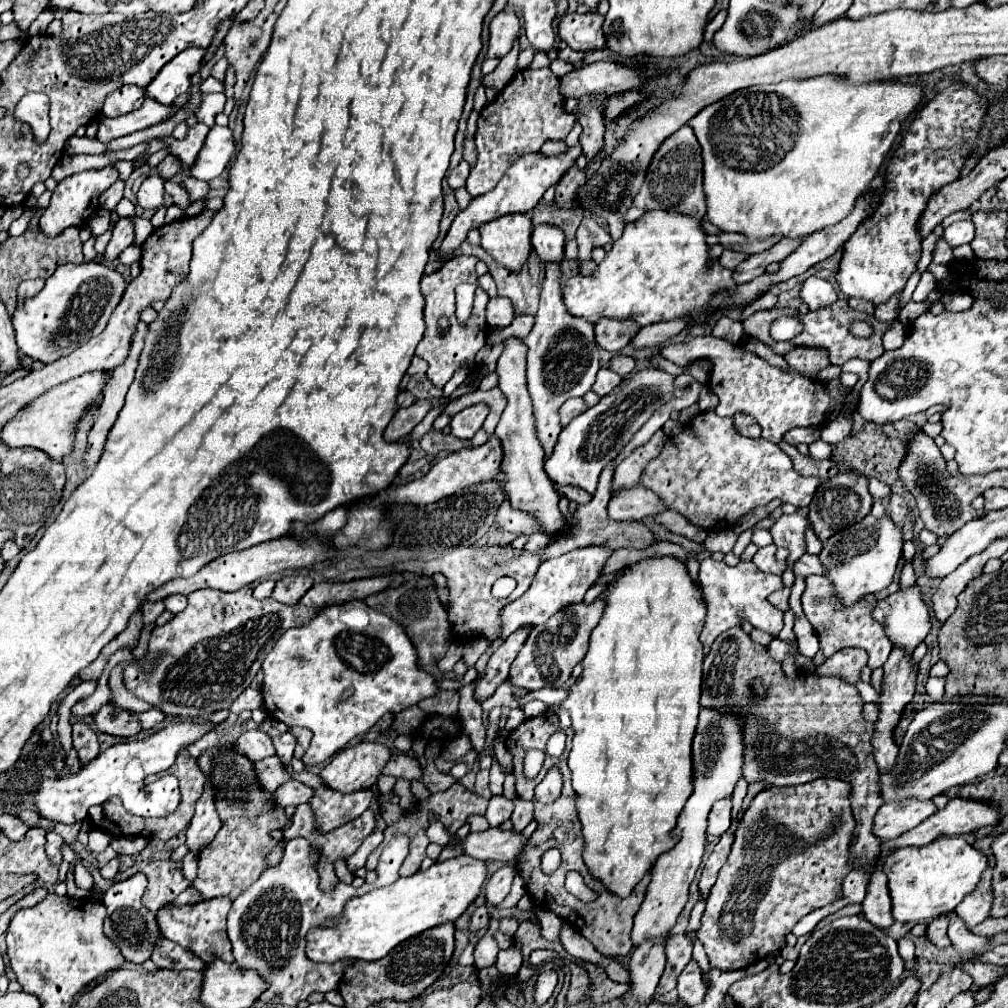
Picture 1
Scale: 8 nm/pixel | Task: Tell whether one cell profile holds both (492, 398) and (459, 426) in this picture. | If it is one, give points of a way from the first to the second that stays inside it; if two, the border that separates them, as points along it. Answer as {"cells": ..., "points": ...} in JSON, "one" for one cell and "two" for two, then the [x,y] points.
{"cells":"two","points":[[451,418],[466,407],[485,403],[485,405],[489,406],[489,413],[483,428]]}

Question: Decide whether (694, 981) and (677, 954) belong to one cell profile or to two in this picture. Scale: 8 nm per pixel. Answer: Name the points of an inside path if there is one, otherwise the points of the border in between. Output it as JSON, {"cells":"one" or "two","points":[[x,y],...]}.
{"cells":"two","points":[[676,989],[678,977],[680,977],[682,971],[684,971],[684,969],[686,968],[686,965],[688,965],[690,961],[693,961]]}

